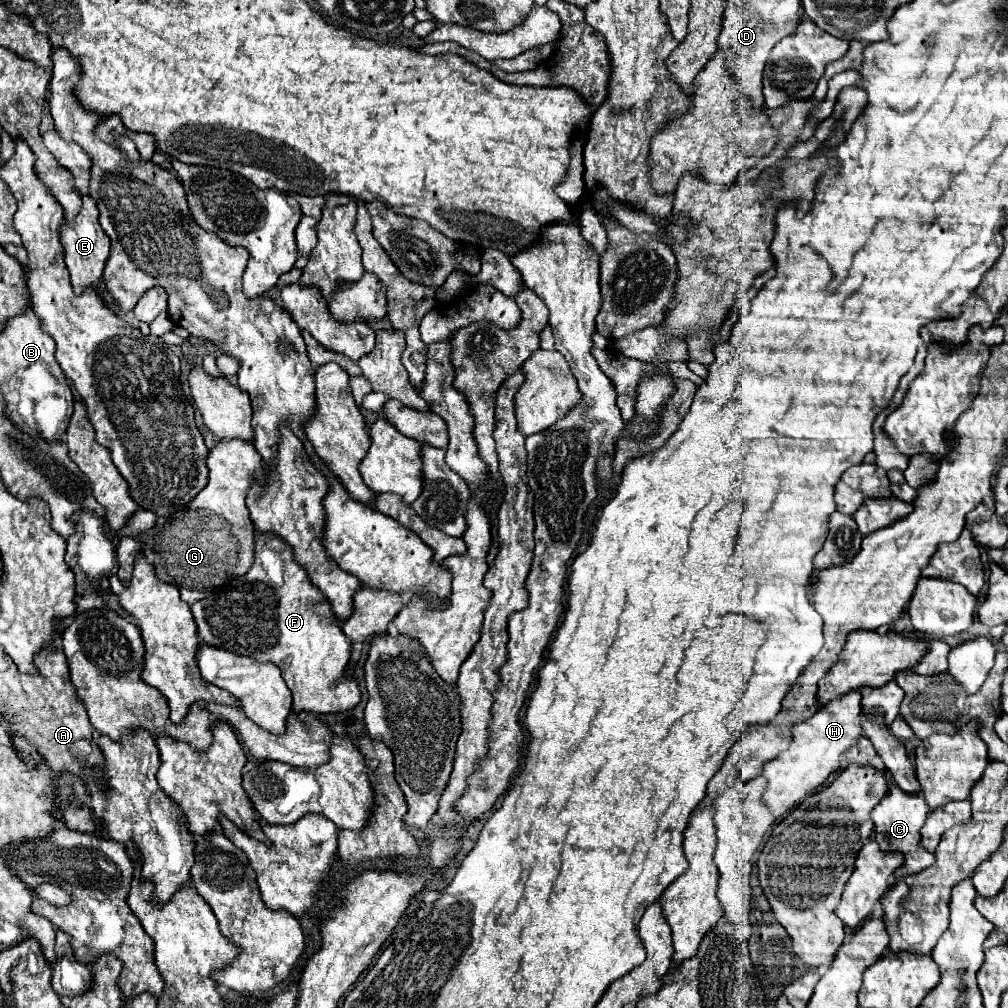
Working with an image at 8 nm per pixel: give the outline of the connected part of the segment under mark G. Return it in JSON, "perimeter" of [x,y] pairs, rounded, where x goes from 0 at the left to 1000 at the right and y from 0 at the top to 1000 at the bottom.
{"perimeter":[[[218,437],[204,454],[206,462],[206,480],[204,484],[183,504],[175,516],[163,520],[155,532],[153,532],[153,544],[151,544],[151,560],[157,567],[157,573],[163,577],[169,577],[177,583],[179,593],[183,597],[192,599],[200,591],[206,589],[206,585],[220,581],[230,571],[240,571],[246,567],[246,563],[252,558],[252,522],[246,512],[244,504],[244,488],[250,480],[250,476],[262,476],[264,468],[260,464],[260,452],[256,452],[252,440],[244,440],[242,437]]]}

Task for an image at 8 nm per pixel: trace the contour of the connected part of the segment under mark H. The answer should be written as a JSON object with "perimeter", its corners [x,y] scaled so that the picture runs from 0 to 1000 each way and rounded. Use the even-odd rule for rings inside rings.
{"perimeter":[[[843,687],[815,700],[808,710],[798,716],[792,716],[784,722],[786,736],[782,744],[774,746],[768,754],[758,758],[756,770],[762,774],[760,786],[756,788],[756,796],[764,802],[764,806],[774,813],[778,808],[794,800],[800,790],[804,790],[810,782],[813,782],[823,768],[833,764],[833,750],[849,738],[855,722],[855,700],[853,688]]]}

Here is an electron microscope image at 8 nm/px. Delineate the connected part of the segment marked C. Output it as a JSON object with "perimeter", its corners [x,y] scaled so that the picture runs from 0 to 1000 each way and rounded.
{"perimeter":[[[889,778],[883,780],[879,794],[875,794],[863,806],[863,812],[869,817],[869,835],[873,837],[873,841],[875,843],[889,843],[889,845],[895,845],[895,849],[897,849],[895,861],[891,861],[891,865],[887,867],[889,871],[909,867],[927,855],[927,847],[913,839],[913,821],[917,819],[921,806],[923,806],[921,798],[917,796],[915,790],[901,790]]]}

